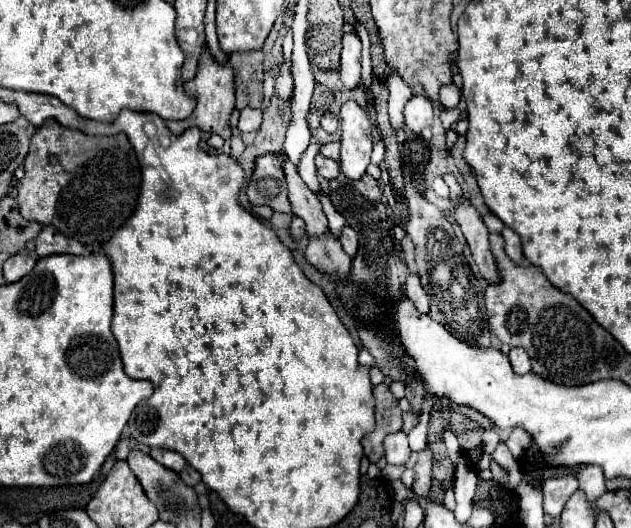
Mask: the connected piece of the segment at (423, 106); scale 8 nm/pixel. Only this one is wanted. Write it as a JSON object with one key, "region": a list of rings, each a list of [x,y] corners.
{"region":[[[413,95],[405,103],[403,115],[405,115],[405,125],[419,135],[425,127],[429,127],[433,123],[431,101],[427,97],[423,97],[423,95]]]}

